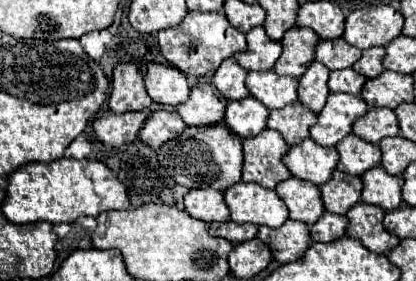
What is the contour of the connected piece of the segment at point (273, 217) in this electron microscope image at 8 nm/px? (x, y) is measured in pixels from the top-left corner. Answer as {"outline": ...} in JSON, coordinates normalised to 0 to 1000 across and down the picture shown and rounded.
{"outline":[[[570,648],[541,683],[541,726],[565,790],[666,811],[690,783],[690,740],[656,676],[613,648]]]}

